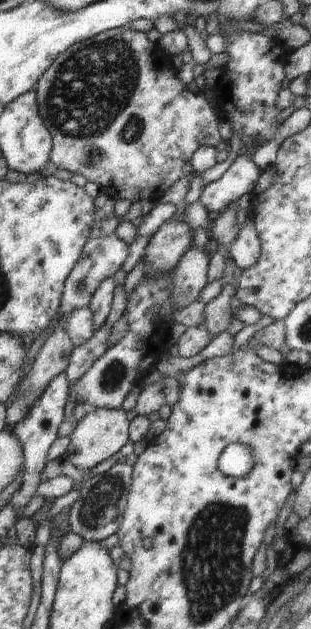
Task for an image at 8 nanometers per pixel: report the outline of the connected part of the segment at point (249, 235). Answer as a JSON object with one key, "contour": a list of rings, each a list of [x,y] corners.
{"contour":[[[249,219],[239,227],[238,236],[229,248],[235,265],[243,270],[252,268],[258,262],[261,253],[261,242],[253,222]]]}

